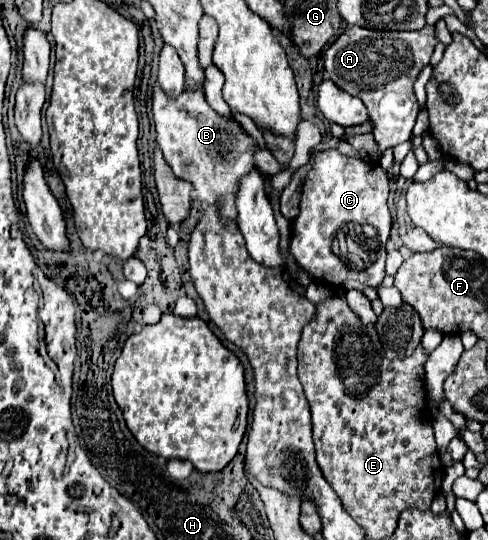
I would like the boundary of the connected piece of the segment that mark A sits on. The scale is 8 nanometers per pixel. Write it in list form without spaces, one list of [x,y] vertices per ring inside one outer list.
[[[348,26],[334,44],[328,46],[328,50],[324,52],[324,64],[326,64],[326,76],[342,90],[346,90],[352,96],[358,96],[366,110],[368,110],[368,118],[374,124],[374,138],[380,146],[380,150],[384,152],[390,146],[396,146],[400,142],[410,140],[412,136],[412,128],[416,124],[416,116],[418,116],[418,100],[414,96],[414,82],[420,74],[420,70],[430,62],[430,56],[434,52],[436,46],[436,38],[434,38],[434,26],[424,26],[422,30],[416,32],[392,32],[392,30],[368,30],[362,26]]]

